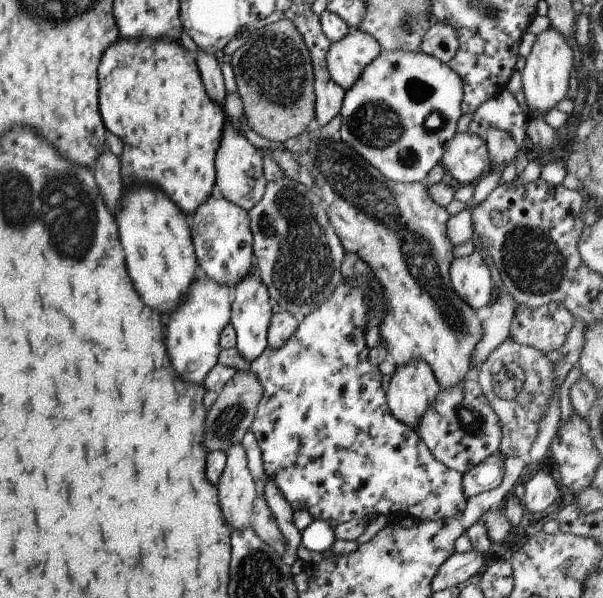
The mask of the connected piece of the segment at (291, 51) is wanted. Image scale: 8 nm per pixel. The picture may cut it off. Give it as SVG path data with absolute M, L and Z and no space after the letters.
M279 19L269 25L264 24L261 31L253 31L249 41L233 53L230 62L237 91L243 101L245 118L251 130L273 143L284 143L287 139L304 137L307 134L309 123L316 117L314 67L307 44L290 19Z

